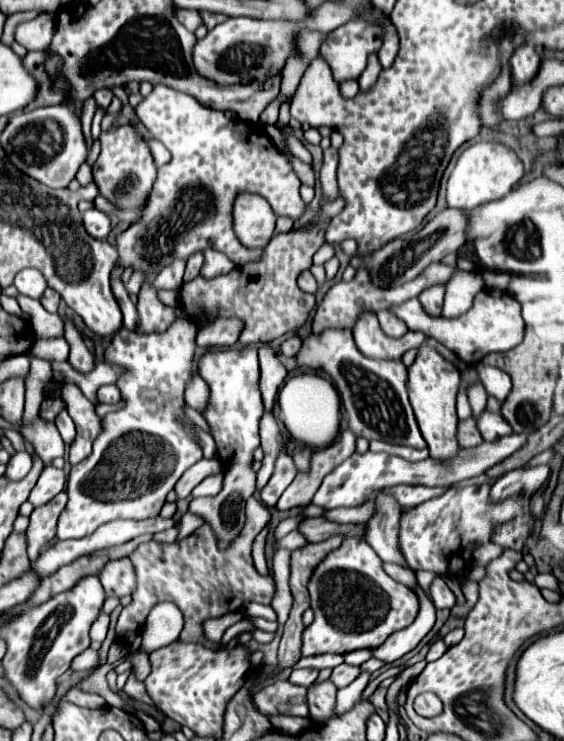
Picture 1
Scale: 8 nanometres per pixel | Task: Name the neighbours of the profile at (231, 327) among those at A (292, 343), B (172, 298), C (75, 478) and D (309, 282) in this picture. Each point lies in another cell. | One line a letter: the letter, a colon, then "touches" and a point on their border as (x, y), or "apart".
A: apart
B: apart
C: touches (196, 336)
D: apart

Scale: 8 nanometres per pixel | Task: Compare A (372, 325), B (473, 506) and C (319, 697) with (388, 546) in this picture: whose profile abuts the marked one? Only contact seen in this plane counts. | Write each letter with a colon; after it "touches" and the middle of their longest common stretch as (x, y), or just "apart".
A: apart
B: touches (400, 546)
C: apart

